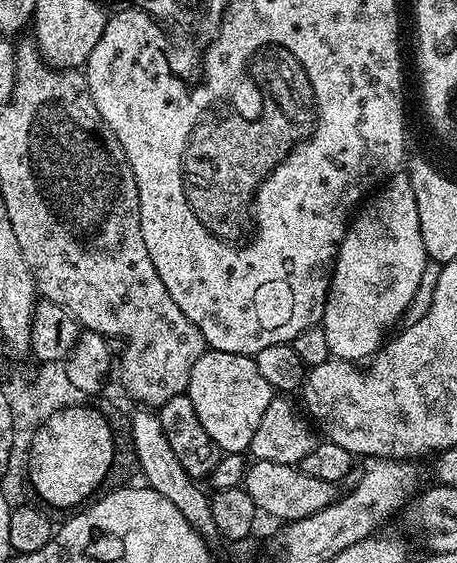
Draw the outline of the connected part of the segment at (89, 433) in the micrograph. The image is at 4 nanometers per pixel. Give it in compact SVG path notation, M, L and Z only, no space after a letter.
M90 404L57 410L33 435L27 476L34 496L36 493L44 506L52 505L55 509L71 511L82 506L96 496L95 488L106 479L115 461L115 445L117 438L110 433L109 423Z

